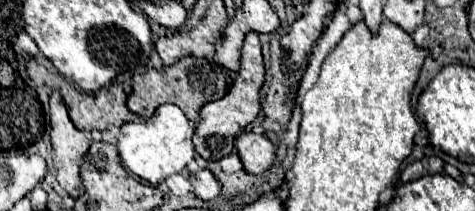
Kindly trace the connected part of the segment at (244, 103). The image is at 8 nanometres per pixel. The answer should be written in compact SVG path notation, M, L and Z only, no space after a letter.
M250 32L244 40L240 72L238 72L234 86L230 88L230 92L222 100L208 102L202 106L200 122L198 122L194 136L192 136L194 148L202 158L220 160L232 152L234 142L240 136L240 132L244 132L244 128L260 112L260 88L262 88L262 84L264 84L264 60L262 60L262 50L260 50L260 40L258 40L256 32Z

